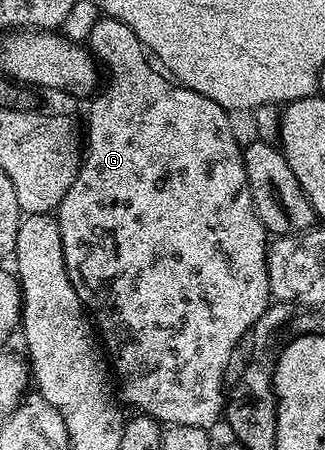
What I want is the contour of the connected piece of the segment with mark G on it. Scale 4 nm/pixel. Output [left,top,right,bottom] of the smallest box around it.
[57,16,273,431]

